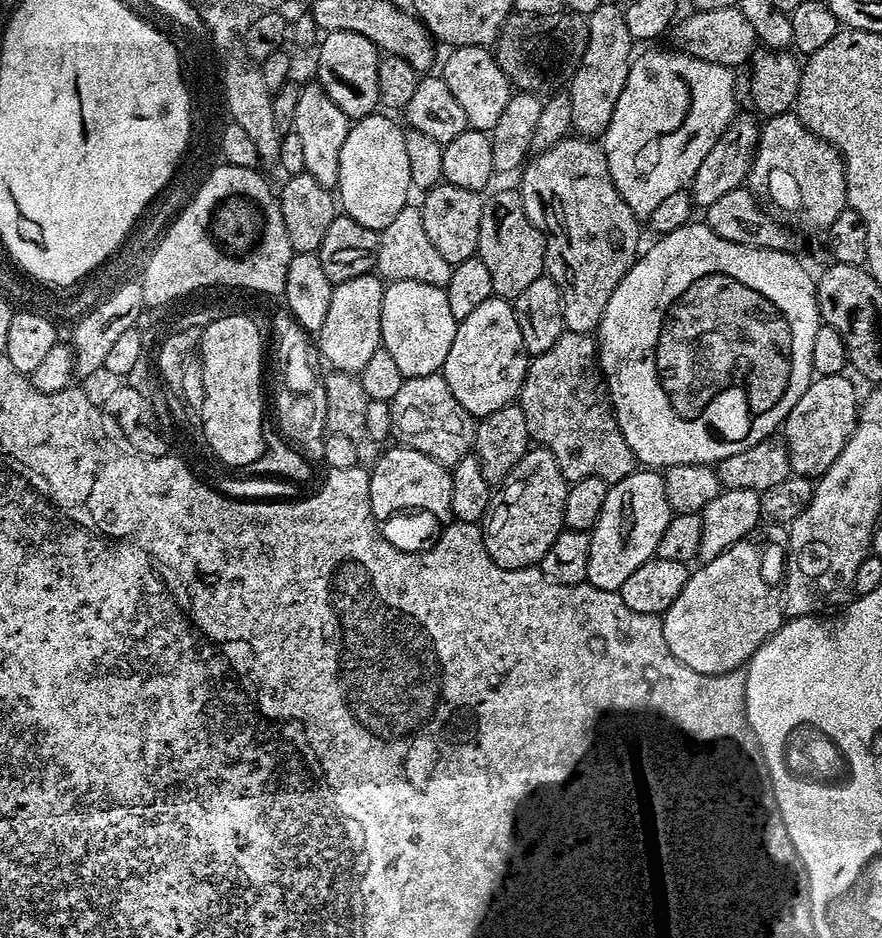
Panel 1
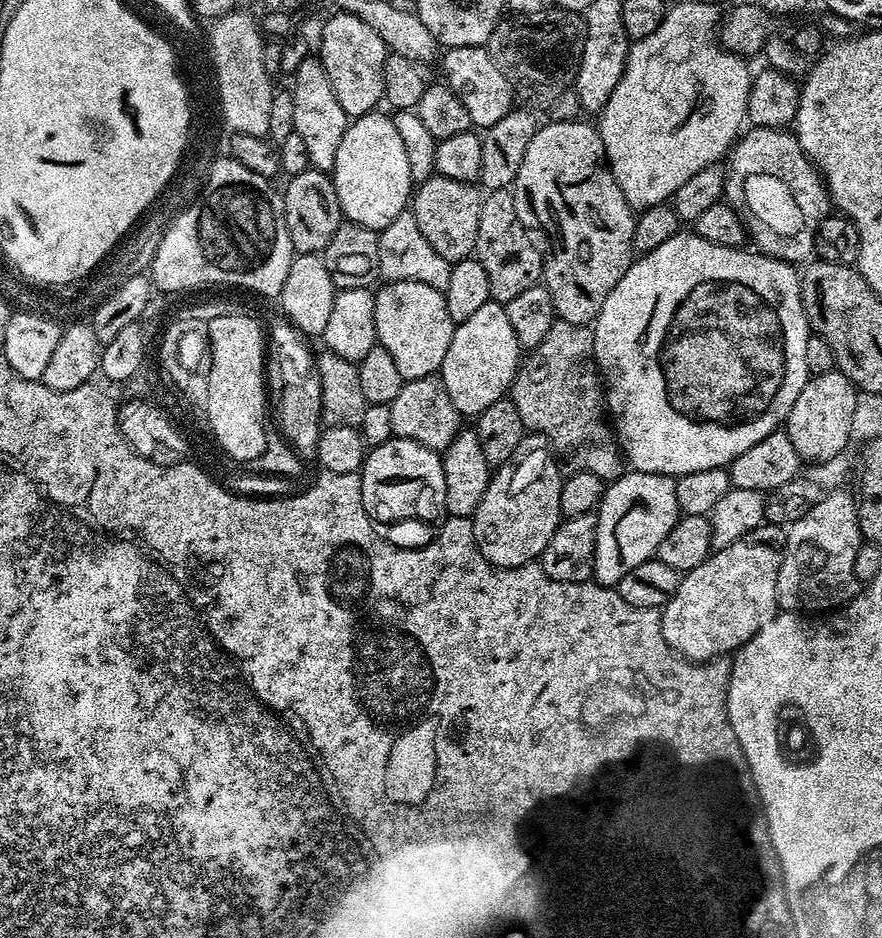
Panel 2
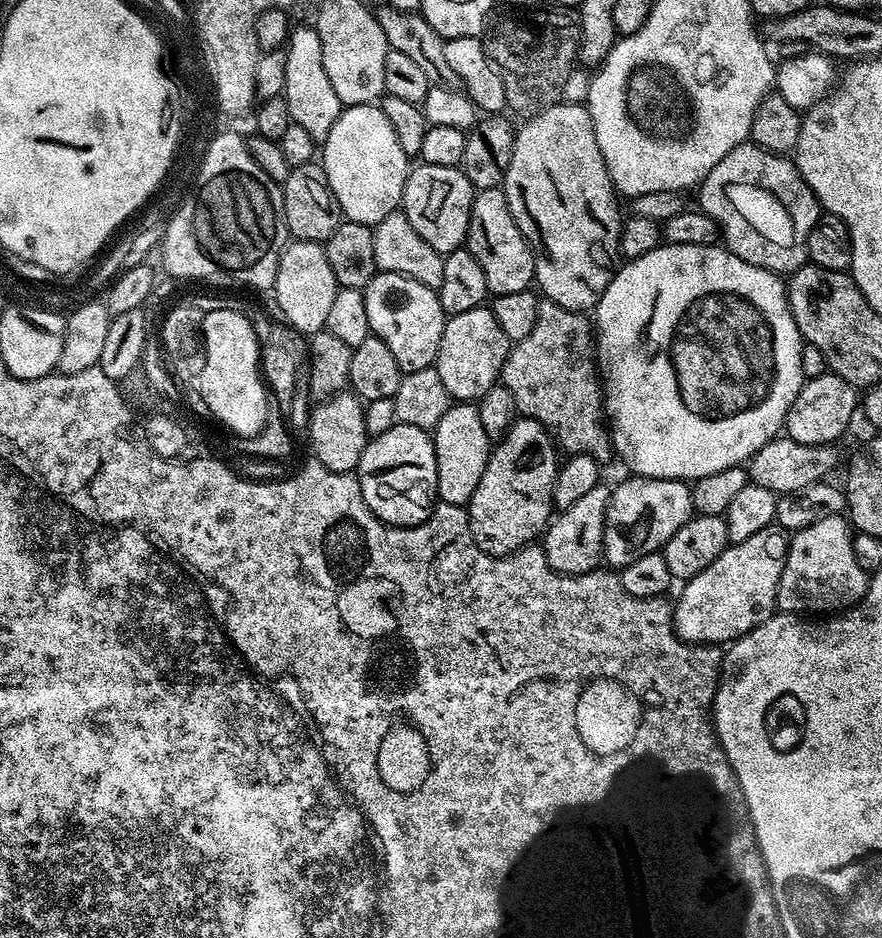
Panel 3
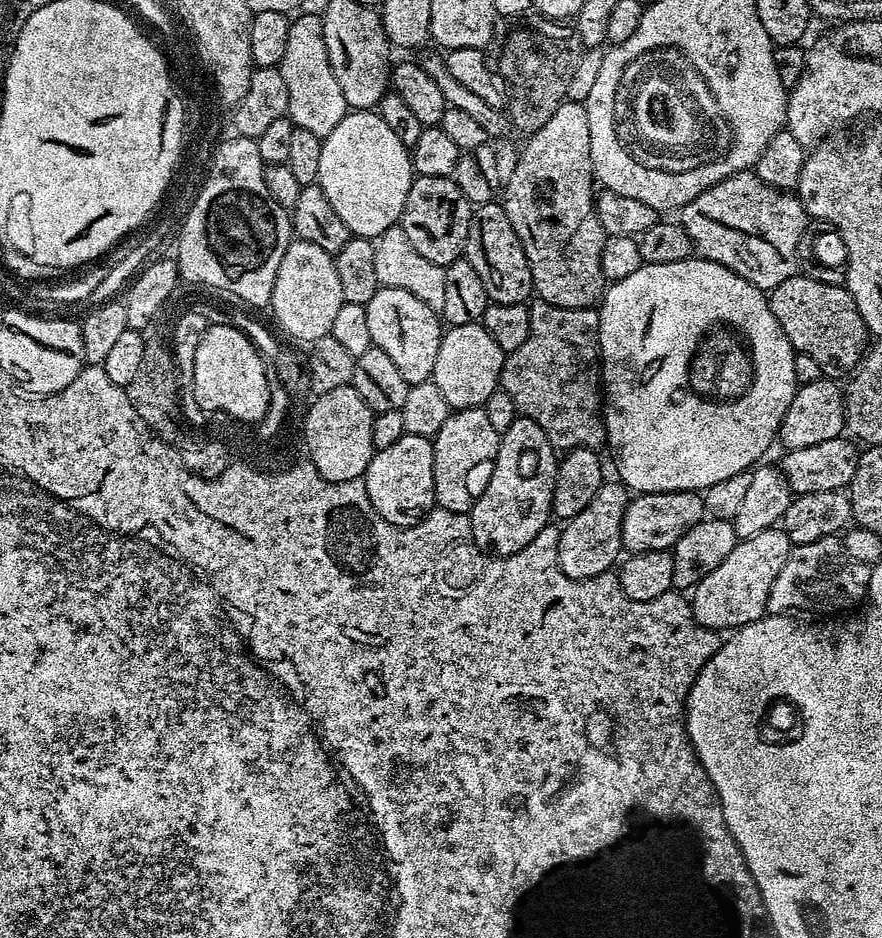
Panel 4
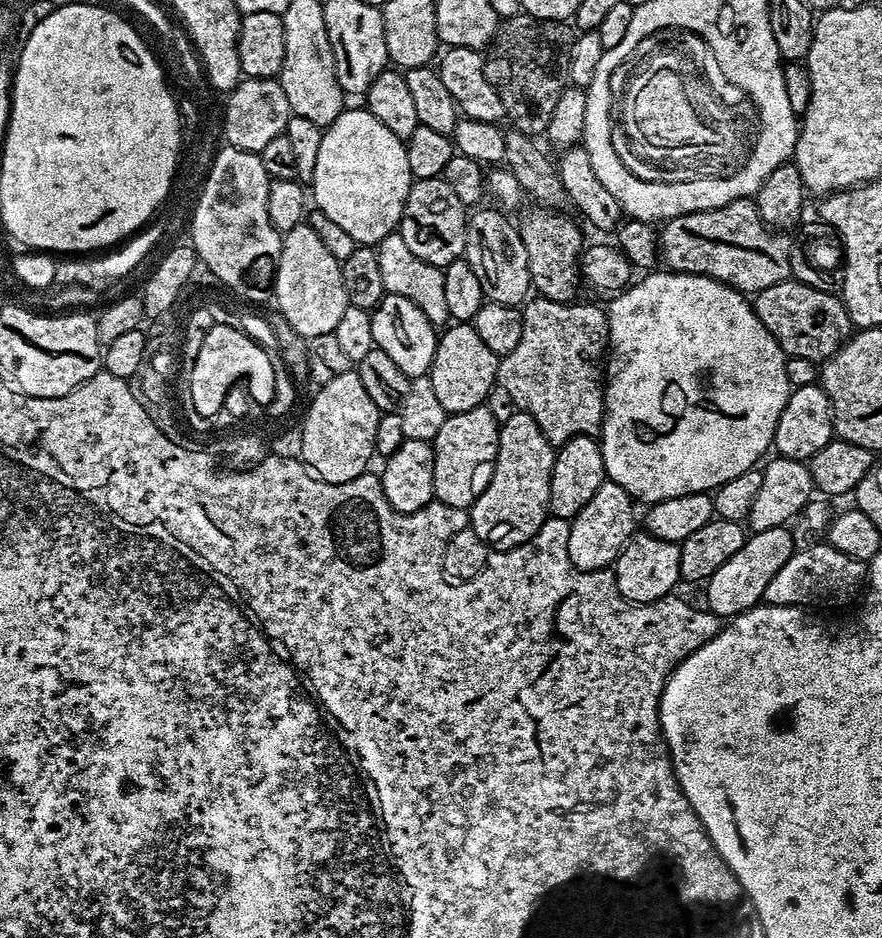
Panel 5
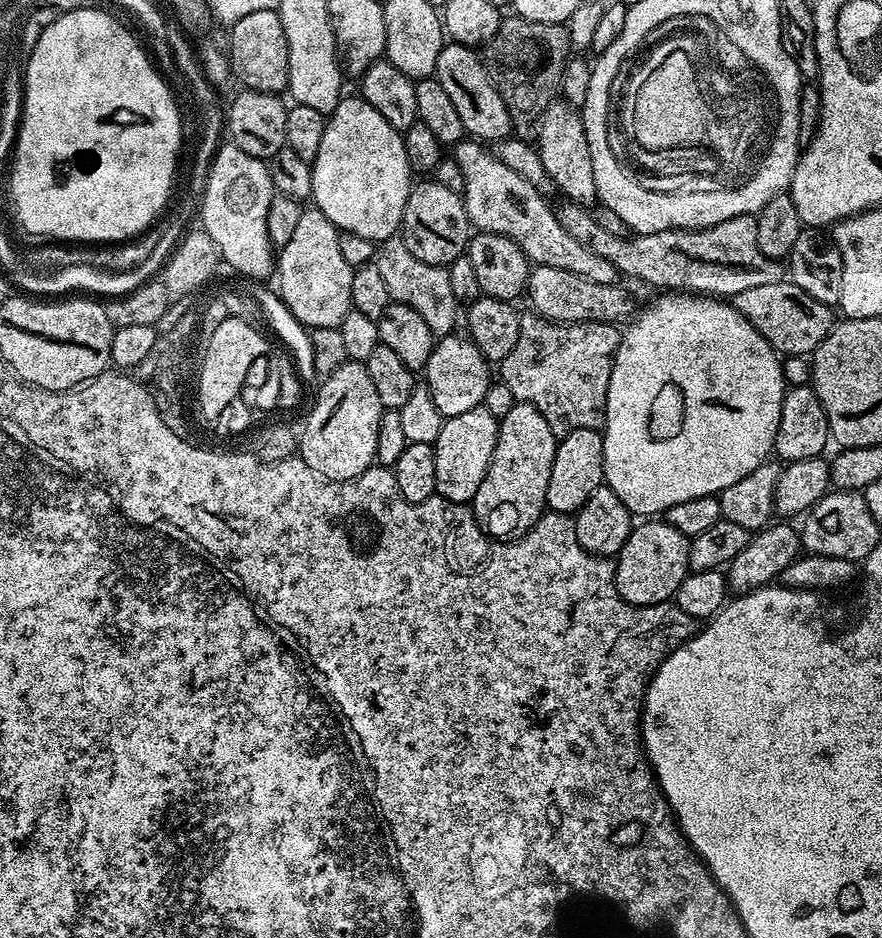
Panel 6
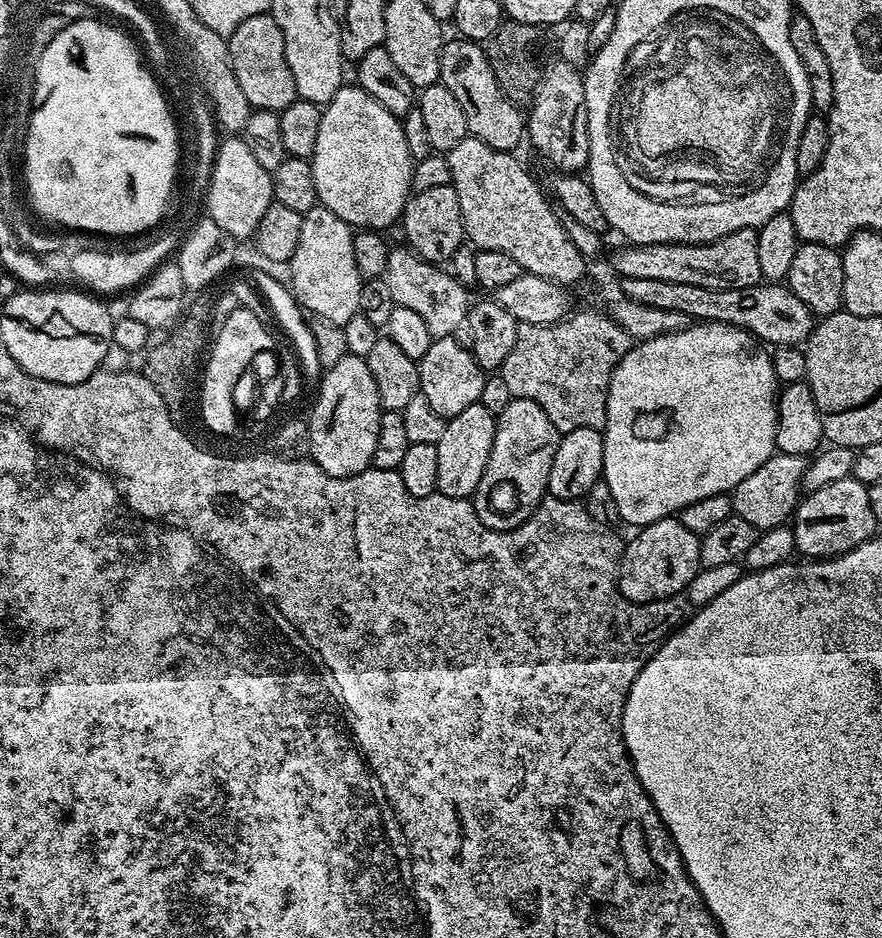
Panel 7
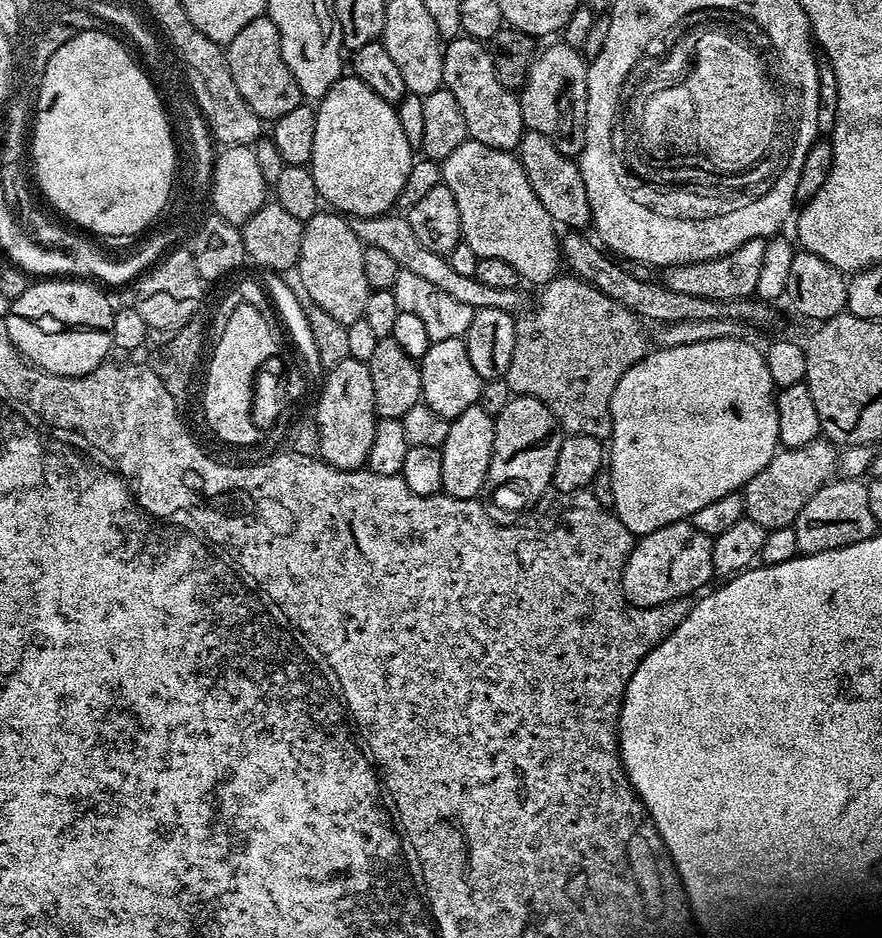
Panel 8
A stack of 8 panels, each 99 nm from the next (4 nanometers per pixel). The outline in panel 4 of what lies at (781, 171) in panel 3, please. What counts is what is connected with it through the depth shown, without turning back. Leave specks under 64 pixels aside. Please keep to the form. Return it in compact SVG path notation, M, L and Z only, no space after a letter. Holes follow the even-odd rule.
M755 171L736 172L733 176L727 176L722 182L710 186L704 192L708 195L707 214L719 217L719 220L724 220L725 224L744 224L744 220L748 220L748 212L736 212L736 204L756 204L756 208L760 208L760 212L764 212L764 216L760 216L760 220L764 220L764 228L768 228L768 236L772 236L772 241L775 241L783 252L788 252L788 248L792 248L792 244L801 245L796 241L796 236L802 240L805 239L805 227L810 224L810 217L804 211L804 205L795 195L782 195L781 189L764 184L756 177Z

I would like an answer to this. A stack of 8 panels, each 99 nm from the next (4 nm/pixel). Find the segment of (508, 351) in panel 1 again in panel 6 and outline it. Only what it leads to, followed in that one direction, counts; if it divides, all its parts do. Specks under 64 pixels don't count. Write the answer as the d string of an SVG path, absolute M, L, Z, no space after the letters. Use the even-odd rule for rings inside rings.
M453 334L439 337L433 343L428 365L422 370L423 379L434 398L434 406L438 406L438 410L445 418L466 414L466 410L481 407L490 383L489 361L485 360L484 355L480 353L478 346L472 343L471 339L461 336Z

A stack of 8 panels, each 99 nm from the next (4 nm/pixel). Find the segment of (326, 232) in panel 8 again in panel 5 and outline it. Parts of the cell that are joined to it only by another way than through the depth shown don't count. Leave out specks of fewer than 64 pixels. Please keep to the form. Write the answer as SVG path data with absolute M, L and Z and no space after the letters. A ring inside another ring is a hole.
M305 222L294 226L294 230L283 233L280 245L280 260L276 264L276 282L274 285L274 300L279 315L284 316L286 322L303 338L311 338L318 334L330 334L336 331L342 313L350 307L346 298L346 286L342 286L342 270L340 261L326 250L322 238L313 230L311 223Z

